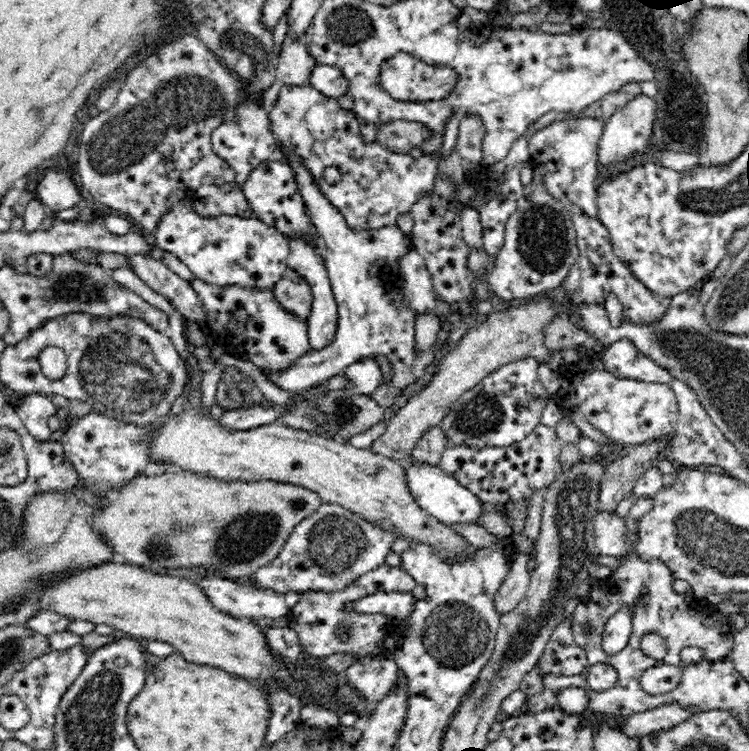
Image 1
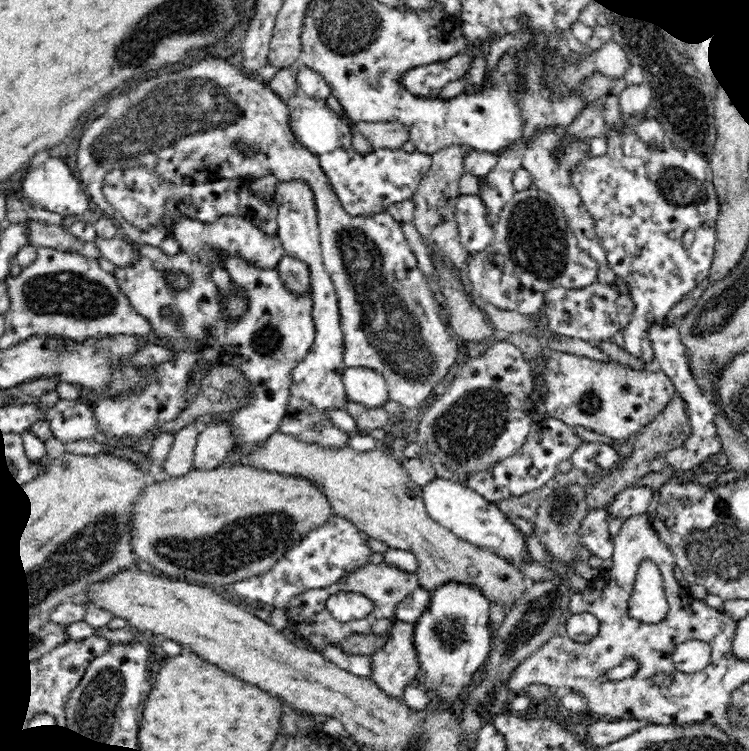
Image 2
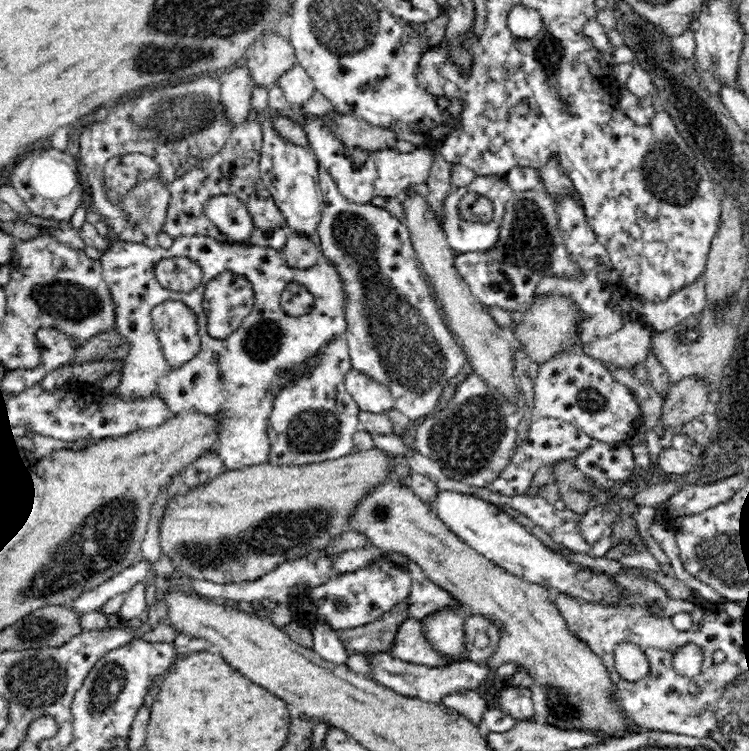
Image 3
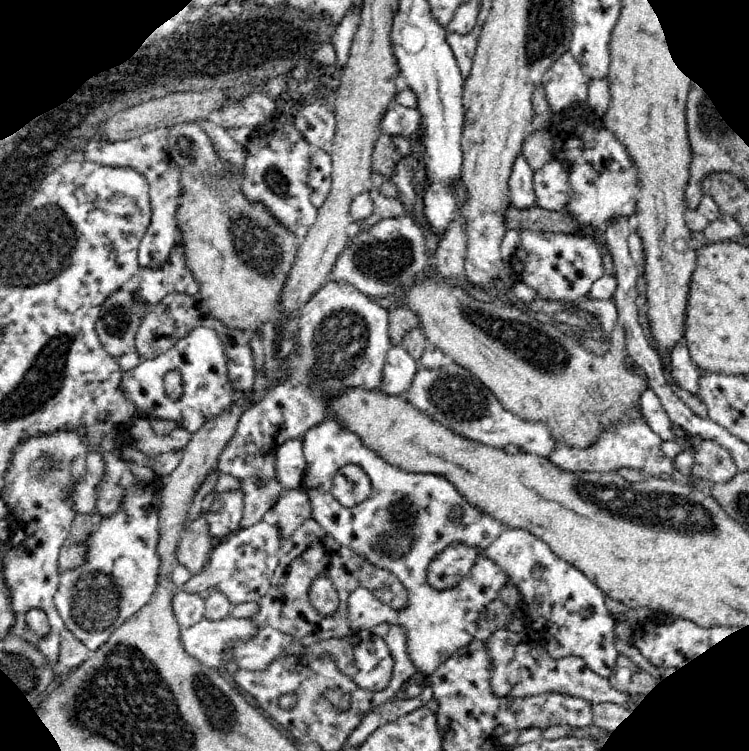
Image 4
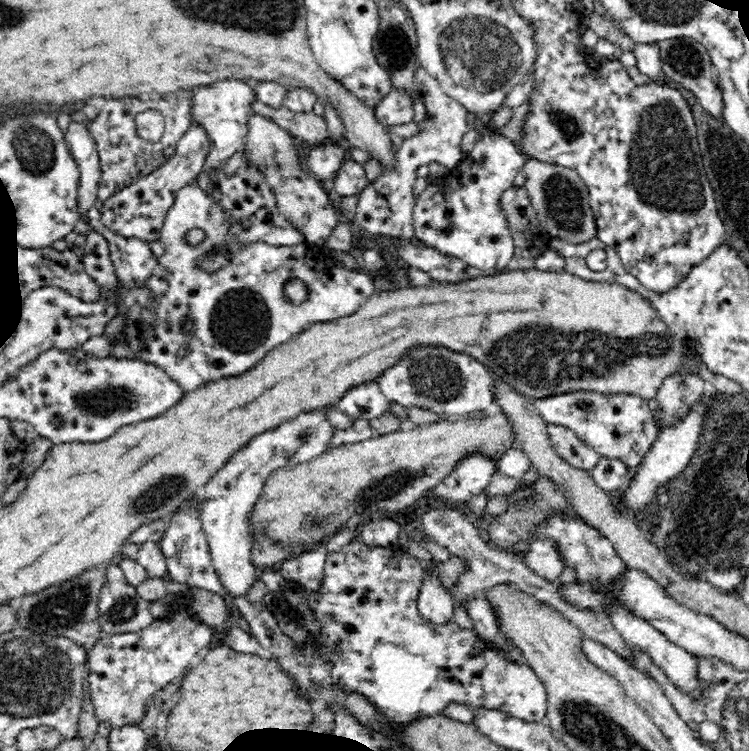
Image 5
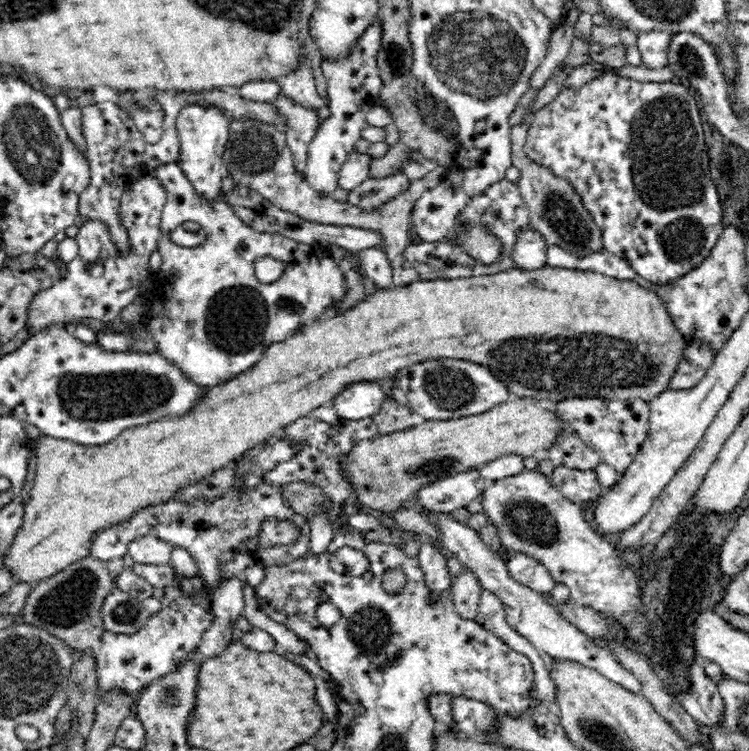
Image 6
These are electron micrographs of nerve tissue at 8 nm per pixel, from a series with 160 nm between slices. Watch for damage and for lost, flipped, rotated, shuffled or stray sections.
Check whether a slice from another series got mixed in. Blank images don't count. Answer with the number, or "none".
none

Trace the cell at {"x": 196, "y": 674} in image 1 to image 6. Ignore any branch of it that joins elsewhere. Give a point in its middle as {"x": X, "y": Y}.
{"x": 253, "y": 706}

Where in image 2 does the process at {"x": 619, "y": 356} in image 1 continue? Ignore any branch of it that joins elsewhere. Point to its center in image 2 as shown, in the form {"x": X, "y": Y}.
{"x": 656, "y": 210}

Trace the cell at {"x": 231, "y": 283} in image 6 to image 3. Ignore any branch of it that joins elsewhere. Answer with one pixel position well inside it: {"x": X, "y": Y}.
{"x": 238, "y": 376}

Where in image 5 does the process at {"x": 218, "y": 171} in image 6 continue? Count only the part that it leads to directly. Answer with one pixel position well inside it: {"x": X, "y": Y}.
{"x": 223, "y": 110}

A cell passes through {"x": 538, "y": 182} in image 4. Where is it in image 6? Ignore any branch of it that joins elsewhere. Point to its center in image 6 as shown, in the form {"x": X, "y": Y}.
{"x": 434, "y": 563}

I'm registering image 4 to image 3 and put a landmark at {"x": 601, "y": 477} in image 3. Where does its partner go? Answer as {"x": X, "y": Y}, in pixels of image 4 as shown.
{"x": 333, "y": 131}

